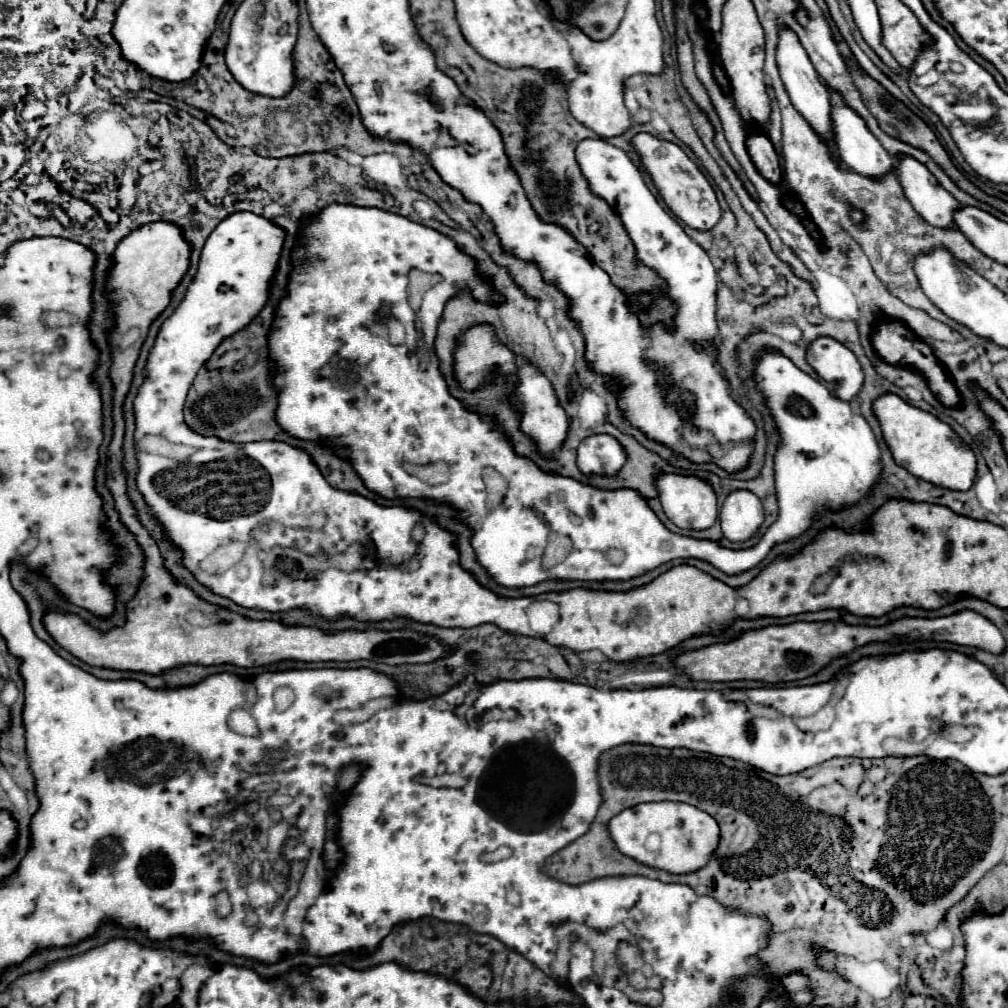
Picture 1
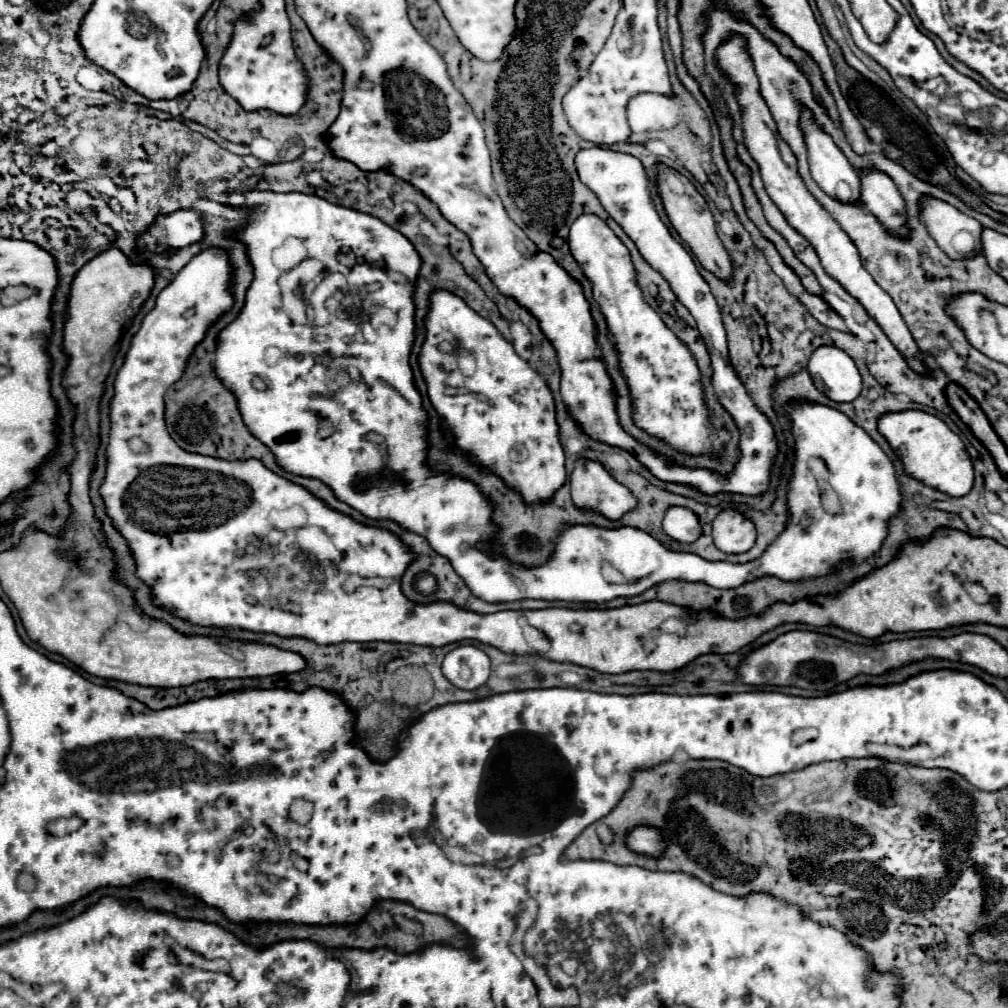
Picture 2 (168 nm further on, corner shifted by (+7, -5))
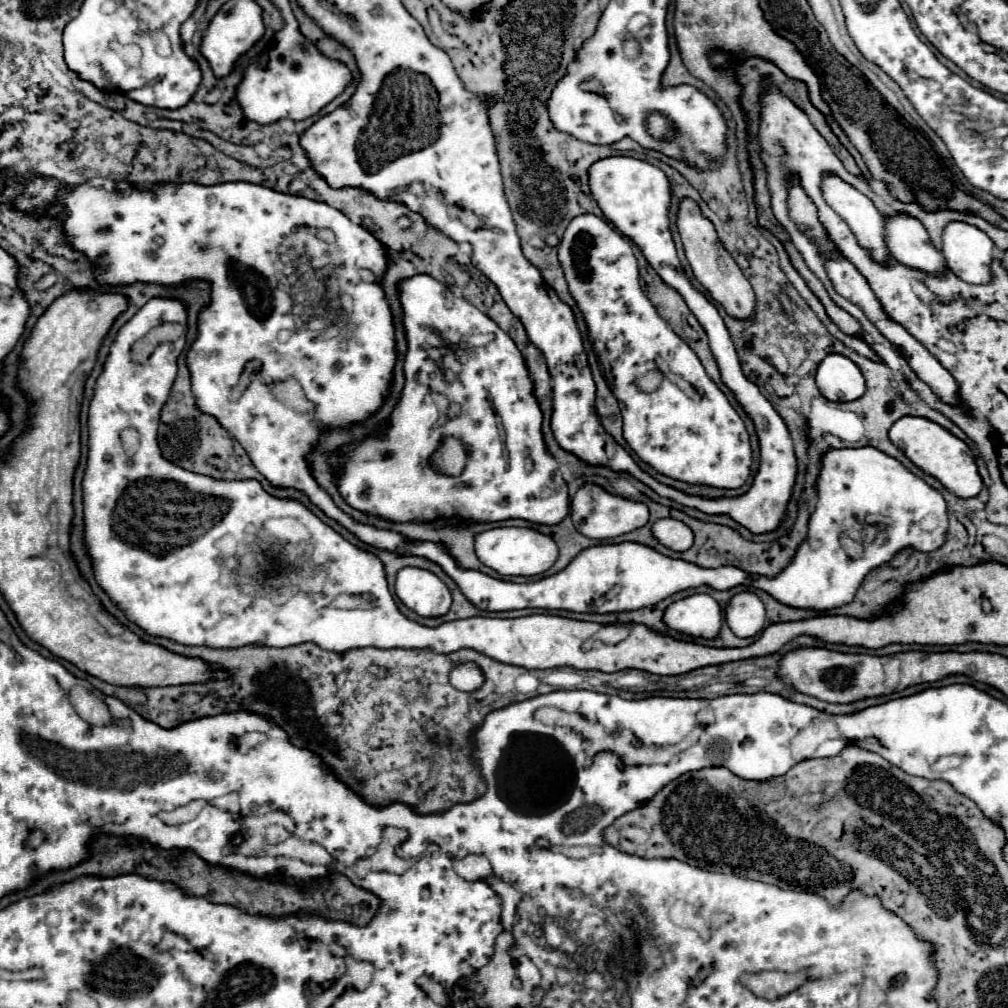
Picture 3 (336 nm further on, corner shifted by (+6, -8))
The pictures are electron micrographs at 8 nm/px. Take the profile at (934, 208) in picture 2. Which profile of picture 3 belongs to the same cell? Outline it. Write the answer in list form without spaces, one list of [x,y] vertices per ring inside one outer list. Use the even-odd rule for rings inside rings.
[[[949,222],[943,230],[943,248],[947,266],[965,282],[969,284],[985,284],[991,278],[989,264],[993,260],[993,240],[979,230],[977,226],[965,224],[965,222]]]

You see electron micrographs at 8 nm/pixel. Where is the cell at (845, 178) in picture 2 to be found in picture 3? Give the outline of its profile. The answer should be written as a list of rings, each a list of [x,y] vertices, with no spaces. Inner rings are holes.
[[[825,174],[825,178],[821,180],[821,190],[823,190],[825,202],[849,224],[849,228],[857,236],[859,244],[869,250],[871,258],[877,260],[877,262],[883,262],[889,256],[889,250],[887,250],[885,240],[883,240],[885,238],[885,234],[883,234],[883,216],[879,214],[875,204],[865,194],[861,194],[857,188],[849,186],[845,180],[837,178],[835,174]]]

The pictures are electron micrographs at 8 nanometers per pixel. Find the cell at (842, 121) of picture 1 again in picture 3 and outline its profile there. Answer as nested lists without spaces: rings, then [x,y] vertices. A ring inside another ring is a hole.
[[[909,214],[885,218],[885,244],[889,252],[905,266],[923,272],[941,272],[945,258],[929,242],[927,230]]]

